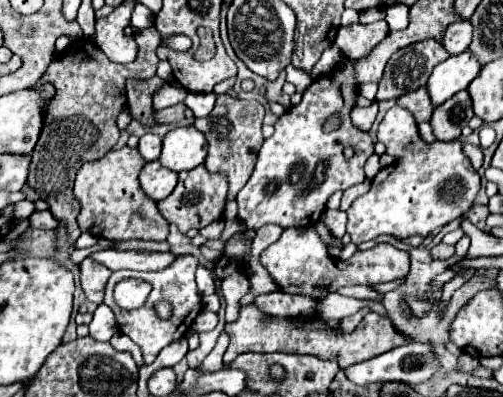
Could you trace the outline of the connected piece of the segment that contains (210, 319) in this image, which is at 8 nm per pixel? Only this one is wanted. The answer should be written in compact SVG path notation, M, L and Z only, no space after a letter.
M200 311L198 317L192 323L192 329L198 331L198 333L204 333L204 331L212 331L216 325L218 325L218 315L216 313L212 313L212 311Z

